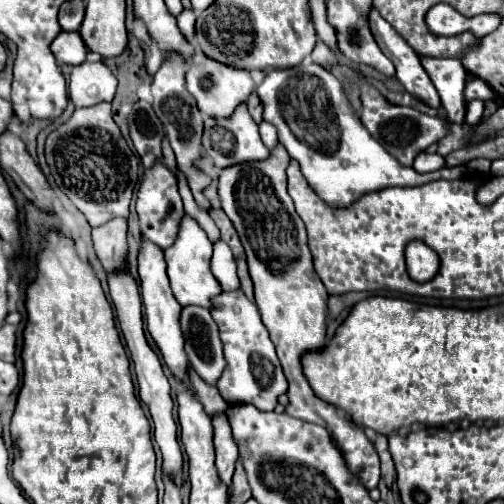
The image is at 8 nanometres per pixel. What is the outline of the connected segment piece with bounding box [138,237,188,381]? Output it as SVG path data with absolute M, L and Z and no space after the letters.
M142 237L138 245L138 275L140 275L140 291L142 291L142 303L146 311L146 321L148 321L148 331L152 339L156 341L166 365L174 373L176 379L188 381L186 379L186 369L188 369L188 359L184 355L184 337L180 331L180 309L182 305L176 303L176 297L172 295L168 287L168 277L166 277L166 263L160 247L156 243L150 243L148 239Z

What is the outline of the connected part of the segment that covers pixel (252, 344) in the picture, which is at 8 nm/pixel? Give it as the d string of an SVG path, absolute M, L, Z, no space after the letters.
M240 289L224 291L212 299L212 319L220 329L226 359L226 369L222 371L222 377L216 383L222 397L228 403L242 401L256 405L260 411L272 411L278 403L278 395L286 393L288 381L282 373L274 343L268 337L256 303L248 301Z

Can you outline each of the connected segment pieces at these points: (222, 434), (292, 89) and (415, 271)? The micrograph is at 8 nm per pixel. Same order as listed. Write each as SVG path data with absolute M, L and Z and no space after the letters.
M224 413L212 415L214 425L214 447L216 447L216 467L222 477L222 481L230 487L232 475L234 475L234 463L238 461L238 447L232 439L230 423Z
M318 63L268 71L256 93L264 103L264 119L278 129L278 141L300 163L308 185L328 207L350 207L360 197L386 187L416 187L436 179L458 179L468 173L464 165L418 173L414 167L396 163L394 155L364 131L340 81Z
M410 243L406 247L406 265L412 279L428 281L438 271L438 255L424 243Z

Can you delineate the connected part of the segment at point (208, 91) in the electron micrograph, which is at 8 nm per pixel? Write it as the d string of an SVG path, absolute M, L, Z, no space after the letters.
M196 49L196 53L192 55L192 59L188 59L186 89L196 99L198 109L202 113L216 115L216 117L224 117L224 115L230 115L236 109L238 103L246 101L248 95L256 89L256 85L250 79L250 73L248 71L236 69L232 65L224 65L224 63L220 63L216 59L210 59L200 49Z

